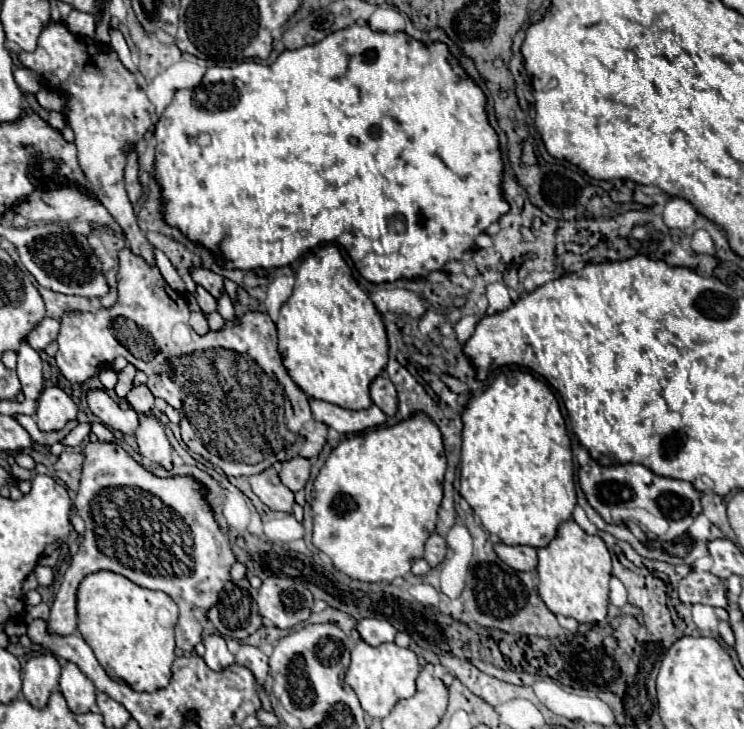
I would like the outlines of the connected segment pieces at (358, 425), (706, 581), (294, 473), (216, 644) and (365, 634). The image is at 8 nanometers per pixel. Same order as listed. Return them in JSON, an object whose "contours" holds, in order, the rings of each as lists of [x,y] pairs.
{"contours":[[[[310,398],[312,416],[318,422],[324,422],[326,426],[334,428],[340,434],[354,434],[362,432],[366,428],[374,428],[386,422],[386,414],[378,406],[370,406],[366,410],[344,410],[336,404]]],[[[692,570],[678,584],[680,600],[686,604],[708,604],[728,608],[728,596],[722,580],[712,572],[696,572]]],[[[296,456],[292,460],[286,460],[280,464],[280,480],[292,490],[298,492],[304,488],[306,480],[310,476],[310,462],[302,456]]],[[[212,634],[204,638],[204,646],[206,646],[206,654],[204,654],[204,662],[208,664],[208,668],[212,670],[222,670],[230,664],[234,664],[234,656],[230,654],[230,650],[226,648],[226,642],[220,634]]],[[[362,618],[358,622],[356,630],[360,632],[360,636],[370,646],[378,646],[378,644],[384,644],[384,642],[394,642],[394,636],[396,636],[396,628],[390,622],[378,620],[378,618]]]]}

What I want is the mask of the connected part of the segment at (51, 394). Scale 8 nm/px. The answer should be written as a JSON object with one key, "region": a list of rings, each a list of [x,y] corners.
{"region":[[[46,386],[38,398],[36,424],[40,430],[60,430],[68,420],[74,420],[78,414],[76,402],[58,386]]]}

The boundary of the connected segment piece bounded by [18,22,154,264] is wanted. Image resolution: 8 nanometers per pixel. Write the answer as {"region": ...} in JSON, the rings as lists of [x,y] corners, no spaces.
{"region":[[[50,22],[48,28],[44,28],[38,40],[38,48],[34,52],[20,52],[18,58],[22,66],[44,76],[50,86],[58,88],[68,98],[66,114],[76,136],[74,144],[78,148],[78,160],[90,186],[98,194],[102,206],[124,228],[130,250],[142,256],[148,264],[154,264],[154,248],[146,240],[144,232],[138,228],[132,204],[126,196],[126,156],[122,152],[122,148],[128,142],[138,142],[150,128],[154,106],[146,96],[144,76],[140,72],[128,72],[114,50],[100,52],[96,42],[78,38],[72,32],[68,32],[64,24],[56,22]]]}

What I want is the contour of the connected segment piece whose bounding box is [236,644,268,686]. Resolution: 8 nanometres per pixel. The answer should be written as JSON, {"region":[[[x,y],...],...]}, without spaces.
{"region":[[[242,644],[240,650],[236,652],[236,662],[250,668],[256,676],[256,682],[262,686],[266,676],[268,676],[268,656],[256,648],[256,646],[248,646],[248,644]]]}

